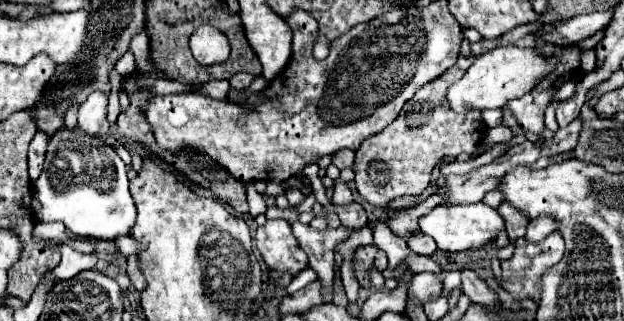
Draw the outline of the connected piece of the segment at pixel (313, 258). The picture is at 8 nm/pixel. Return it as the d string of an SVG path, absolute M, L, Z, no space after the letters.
M302 222L292 224L292 232L300 244L300 248L308 254L310 268L318 272L318 280L324 280L324 302L332 302L332 266L334 266L334 246L346 240L352 230L338 226L326 230L314 230Z

